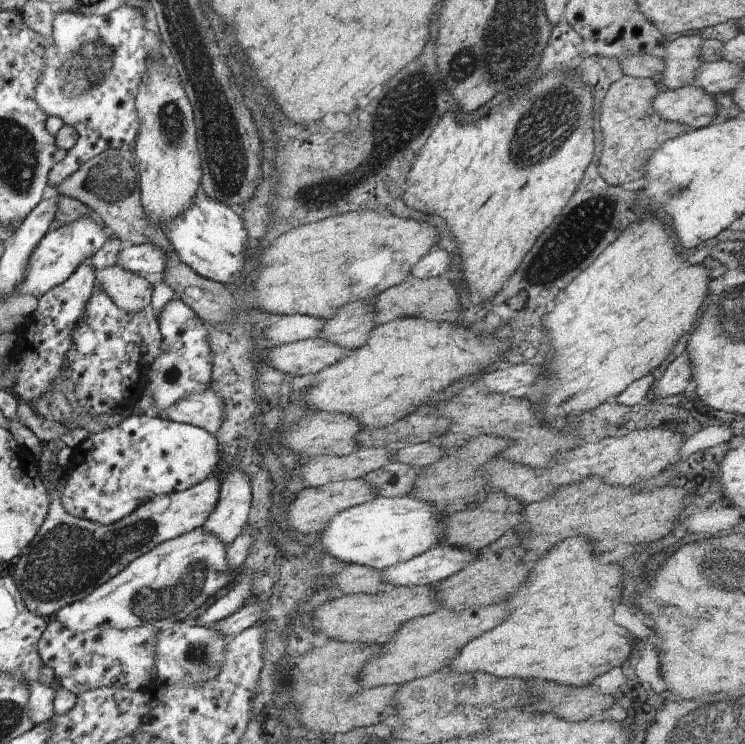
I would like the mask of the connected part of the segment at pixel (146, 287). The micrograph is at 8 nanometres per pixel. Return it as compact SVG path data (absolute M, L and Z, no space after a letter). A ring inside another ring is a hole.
M114 265L99 269L96 285L100 285L112 298L112 302L124 312L140 312L151 304L153 285L140 273Z

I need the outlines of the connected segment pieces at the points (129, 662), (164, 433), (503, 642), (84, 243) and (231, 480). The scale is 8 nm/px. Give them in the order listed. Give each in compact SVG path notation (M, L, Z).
M52 618L48 619L46 630L38 643L38 655L46 667L52 667L62 686L75 695L112 685L138 691L154 684L151 675L155 670L156 645L160 633L159 628L151 625L122 630L104 626L74 633L58 619Z
M132 414L117 426L91 433L84 442L74 448L65 469L65 480L60 485L61 502L68 514L109 525L136 510L142 499L183 491L199 484L214 472L218 458L218 442L207 430L154 417L151 414Z
M580 535L574 537L568 537L561 543L558 543L548 554L542 557L536 562L536 566L532 568L532 572L529 576L527 584L524 585L516 594L511 595L504 606L508 612L508 618L502 625L497 626L495 629L484 633L482 637L475 638L470 641L467 646L458 654L454 661L451 662L450 669L456 669L459 671L484 671L500 678L521 678L521 679L534 679L538 680L552 680L558 684L565 684L568 686L586 686L594 680L594 676L598 678L601 674L612 670L614 666L622 667L624 660L630 656L632 652L632 640L630 640L630 632L626 628L620 628L616 626L616 622L612 620L612 614L614 614L614 604L616 602L622 602L622 578L624 578L624 572L620 568L620 563L599 563L594 558L593 548L590 545L590 539L586 535Z
M95 216L82 217L67 225L60 225L57 230L48 231L30 253L26 276L15 292L40 298L55 286L67 281L83 260L98 252L108 238L109 231L106 226L98 226L97 219Z
M226 469L222 474L222 490L216 510L202 526L221 541L230 544L247 524L252 506L250 480L243 469Z

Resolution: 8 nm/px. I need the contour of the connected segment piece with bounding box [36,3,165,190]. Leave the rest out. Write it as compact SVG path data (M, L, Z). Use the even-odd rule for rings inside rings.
M130 3L102 16L83 15L72 11L56 12L52 35L54 47L49 48L47 66L43 67L43 76L36 86L36 102L48 116L59 116L64 124L72 125L79 135L66 157L57 162L51 170L51 176L48 177L51 190L101 152L134 144L141 128L141 118L136 106L140 80L150 64L150 58L153 58L154 62L165 58L163 42L160 42L159 36L152 29L148 29L146 24L144 9L136 8Z

